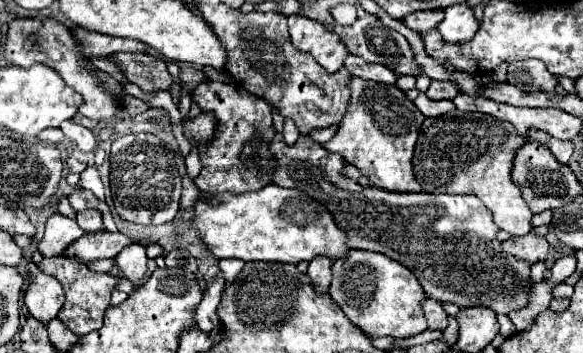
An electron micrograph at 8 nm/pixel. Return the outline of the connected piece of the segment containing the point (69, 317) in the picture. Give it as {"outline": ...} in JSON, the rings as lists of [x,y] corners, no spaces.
{"outline":[[[63,255],[43,259],[39,263],[39,269],[43,273],[55,277],[65,289],[65,303],[57,317],[59,317],[59,321],[63,321],[63,325],[67,329],[71,329],[75,335],[87,335],[93,329],[99,329],[103,325],[103,315],[105,315],[105,309],[109,307],[109,297],[117,285],[117,277],[113,277],[109,273],[93,273],[87,269],[87,265],[75,263]]]}

